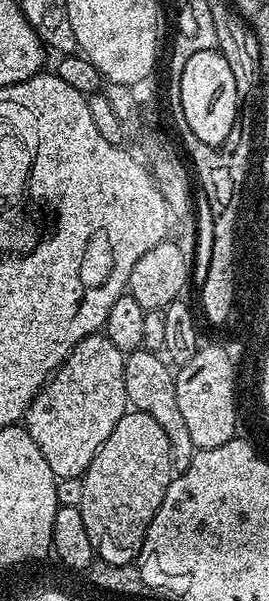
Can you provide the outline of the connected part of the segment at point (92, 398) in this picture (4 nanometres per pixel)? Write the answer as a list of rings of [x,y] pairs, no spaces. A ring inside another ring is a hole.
[[[103,332],[91,333],[79,341],[59,369],[36,392],[22,421],[30,439],[38,443],[38,451],[50,463],[50,471],[61,477],[83,478],[98,447],[110,439],[114,423],[122,419],[129,408],[126,395],[124,358],[126,354]]]

